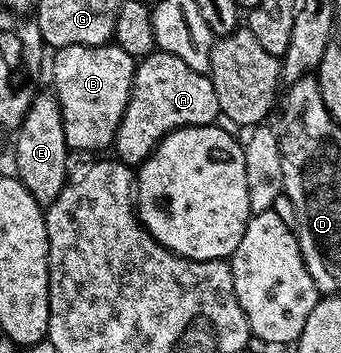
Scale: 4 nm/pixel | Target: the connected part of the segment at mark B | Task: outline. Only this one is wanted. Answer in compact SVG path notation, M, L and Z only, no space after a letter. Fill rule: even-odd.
M113 42L100 46L69 44L54 55L52 91L62 108L64 138L70 149L93 153L96 148L109 149L120 126L120 118L130 101L134 81L135 57Z

